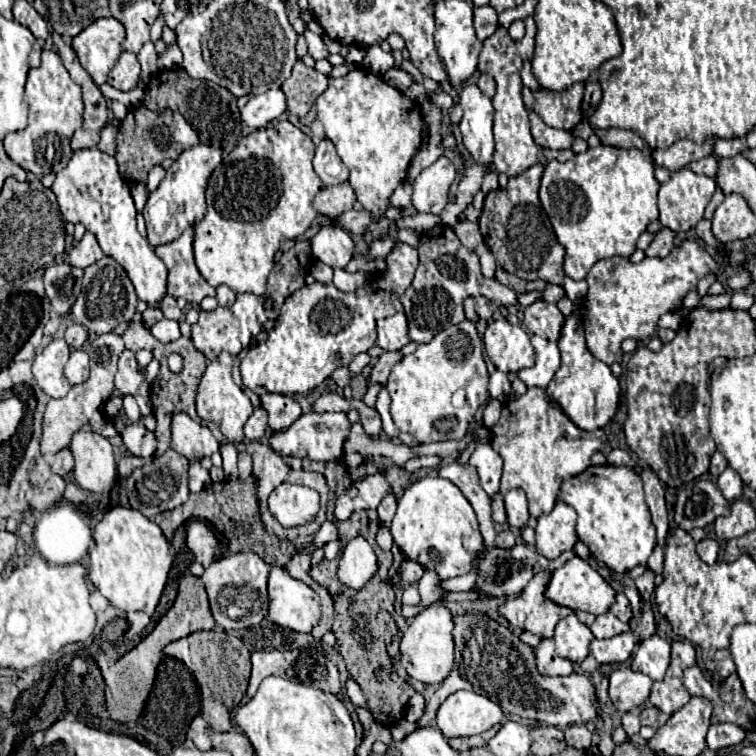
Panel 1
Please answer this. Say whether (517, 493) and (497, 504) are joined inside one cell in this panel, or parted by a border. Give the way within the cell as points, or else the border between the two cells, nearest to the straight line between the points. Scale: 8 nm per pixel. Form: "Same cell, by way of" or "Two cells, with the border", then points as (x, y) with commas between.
Two cells, with the border (503, 495), (503, 501), (505, 504), (507, 516), (506, 526)

